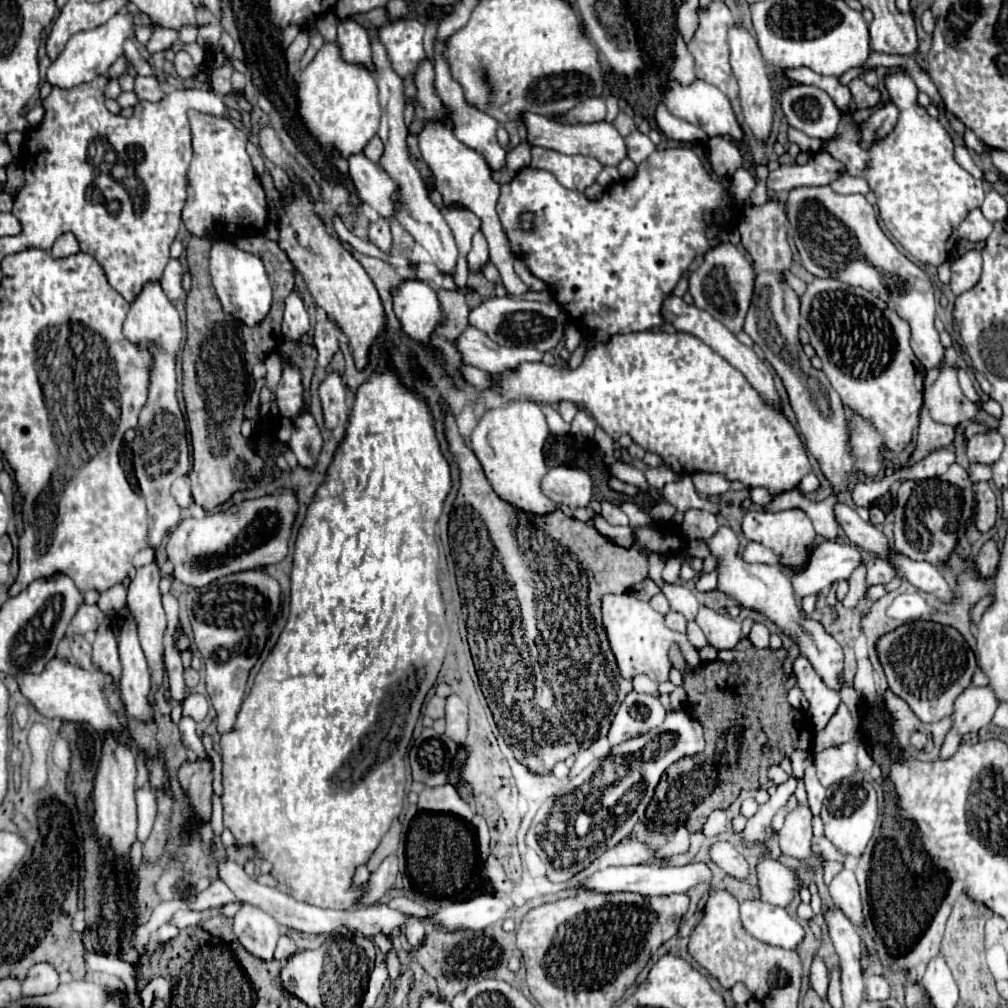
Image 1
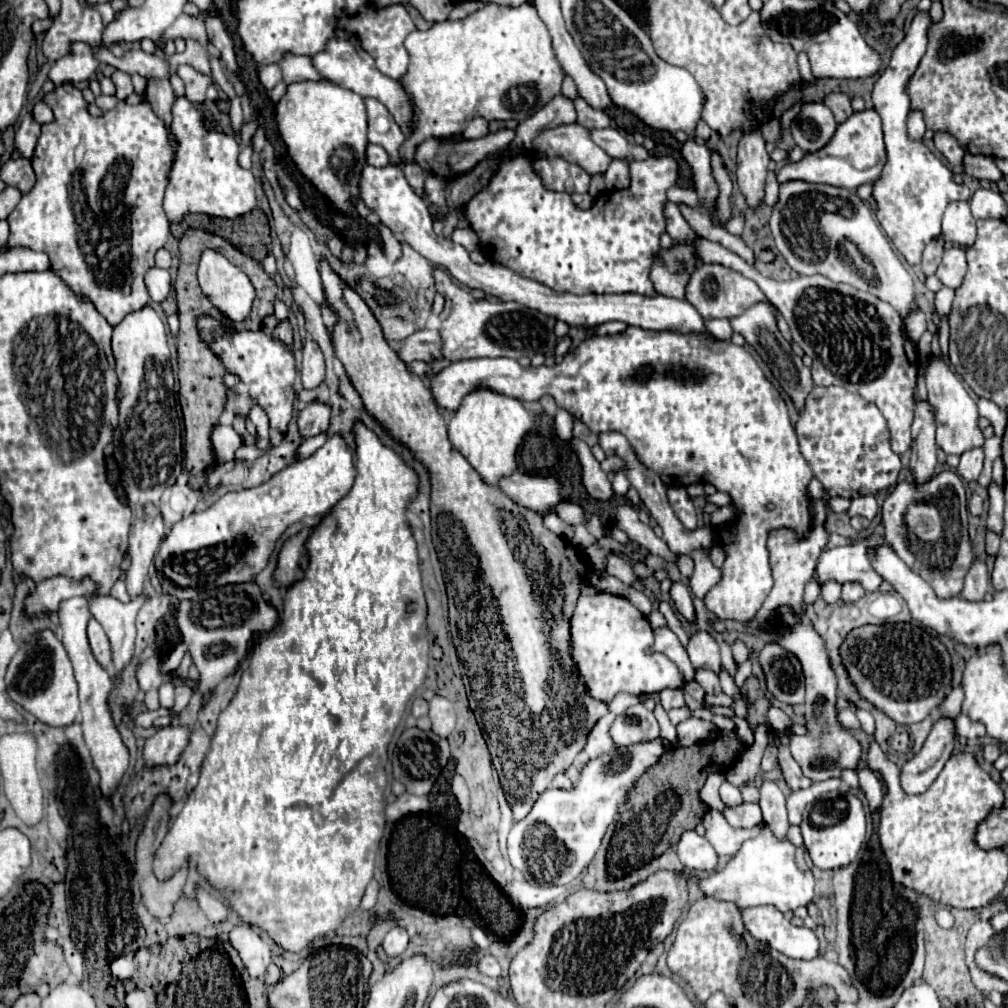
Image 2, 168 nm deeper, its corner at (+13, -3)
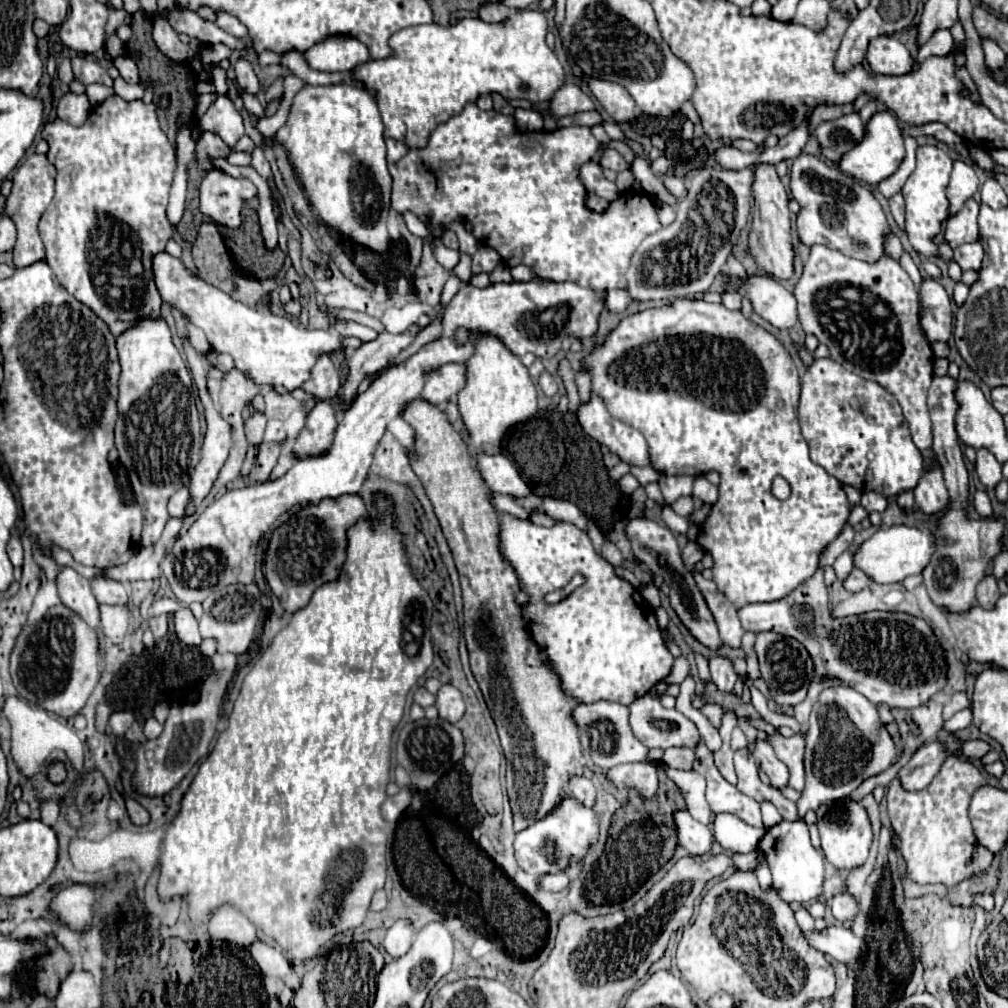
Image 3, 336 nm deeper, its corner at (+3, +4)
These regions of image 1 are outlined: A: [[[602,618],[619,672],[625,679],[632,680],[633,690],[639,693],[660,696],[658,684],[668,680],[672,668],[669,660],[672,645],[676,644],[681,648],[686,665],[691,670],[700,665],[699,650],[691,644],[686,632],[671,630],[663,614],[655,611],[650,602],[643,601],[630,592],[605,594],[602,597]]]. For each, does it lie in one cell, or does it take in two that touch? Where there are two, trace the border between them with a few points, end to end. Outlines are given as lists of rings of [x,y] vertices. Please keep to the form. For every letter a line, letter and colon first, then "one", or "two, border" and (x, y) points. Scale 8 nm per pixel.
A: two, border (631, 679), (637, 673), (643, 673), (657, 684)

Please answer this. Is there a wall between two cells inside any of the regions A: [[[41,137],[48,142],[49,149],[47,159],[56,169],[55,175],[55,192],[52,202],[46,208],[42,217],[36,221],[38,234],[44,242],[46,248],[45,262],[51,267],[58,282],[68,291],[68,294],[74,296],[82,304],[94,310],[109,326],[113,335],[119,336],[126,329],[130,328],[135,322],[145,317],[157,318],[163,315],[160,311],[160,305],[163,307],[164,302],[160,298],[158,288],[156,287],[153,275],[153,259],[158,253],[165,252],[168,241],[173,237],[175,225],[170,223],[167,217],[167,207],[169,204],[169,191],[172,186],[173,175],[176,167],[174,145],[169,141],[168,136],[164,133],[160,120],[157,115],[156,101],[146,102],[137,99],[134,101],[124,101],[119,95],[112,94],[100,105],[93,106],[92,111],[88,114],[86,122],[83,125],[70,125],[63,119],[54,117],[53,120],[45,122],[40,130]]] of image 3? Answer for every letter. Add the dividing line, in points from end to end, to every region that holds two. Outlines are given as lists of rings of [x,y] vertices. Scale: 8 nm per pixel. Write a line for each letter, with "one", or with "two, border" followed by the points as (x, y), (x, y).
A: one

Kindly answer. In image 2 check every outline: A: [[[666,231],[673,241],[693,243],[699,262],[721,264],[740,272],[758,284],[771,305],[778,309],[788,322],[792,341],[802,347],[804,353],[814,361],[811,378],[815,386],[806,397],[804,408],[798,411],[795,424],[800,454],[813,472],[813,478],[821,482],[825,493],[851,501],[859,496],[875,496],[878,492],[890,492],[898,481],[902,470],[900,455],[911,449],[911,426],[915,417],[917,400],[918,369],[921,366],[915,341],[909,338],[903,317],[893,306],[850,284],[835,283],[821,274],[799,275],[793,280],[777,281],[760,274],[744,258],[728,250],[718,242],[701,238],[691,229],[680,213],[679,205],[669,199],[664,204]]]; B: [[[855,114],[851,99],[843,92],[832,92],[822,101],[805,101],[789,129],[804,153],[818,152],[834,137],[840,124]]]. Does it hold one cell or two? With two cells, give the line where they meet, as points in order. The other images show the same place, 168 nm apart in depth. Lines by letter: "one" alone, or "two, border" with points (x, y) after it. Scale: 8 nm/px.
A: two, border (815, 385), (839, 385), (871, 401), (885, 419), (890, 434), (890, 446), (899, 455)
B: two, border (820, 101), (827, 107), (839, 124)

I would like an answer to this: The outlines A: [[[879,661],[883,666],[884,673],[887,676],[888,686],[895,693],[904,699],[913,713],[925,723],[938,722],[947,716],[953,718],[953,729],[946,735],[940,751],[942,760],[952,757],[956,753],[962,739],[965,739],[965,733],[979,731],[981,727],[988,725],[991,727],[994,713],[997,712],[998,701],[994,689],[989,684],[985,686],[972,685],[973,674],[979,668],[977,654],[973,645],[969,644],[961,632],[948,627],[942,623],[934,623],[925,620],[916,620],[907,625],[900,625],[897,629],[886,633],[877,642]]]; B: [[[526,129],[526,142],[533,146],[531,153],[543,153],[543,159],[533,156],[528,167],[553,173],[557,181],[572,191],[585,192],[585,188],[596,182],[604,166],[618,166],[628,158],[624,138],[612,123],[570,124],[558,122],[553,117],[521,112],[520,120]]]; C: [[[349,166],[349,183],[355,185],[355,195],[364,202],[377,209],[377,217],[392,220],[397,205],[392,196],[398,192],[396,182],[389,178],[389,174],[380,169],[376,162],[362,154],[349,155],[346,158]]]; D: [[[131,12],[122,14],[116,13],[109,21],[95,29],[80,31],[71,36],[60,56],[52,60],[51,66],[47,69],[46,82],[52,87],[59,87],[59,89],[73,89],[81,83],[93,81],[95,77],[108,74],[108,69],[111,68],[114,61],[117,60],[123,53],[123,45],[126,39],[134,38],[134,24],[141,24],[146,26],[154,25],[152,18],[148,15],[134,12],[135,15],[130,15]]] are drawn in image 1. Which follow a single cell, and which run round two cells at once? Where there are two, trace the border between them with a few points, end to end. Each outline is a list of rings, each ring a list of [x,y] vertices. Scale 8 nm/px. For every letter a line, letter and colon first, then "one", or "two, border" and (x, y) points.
A: two, border (971, 684), (954, 701), (952, 715)
B: two, border (533, 147), (552, 148), (566, 154), (590, 155), (603, 166)
C: one
D: one

